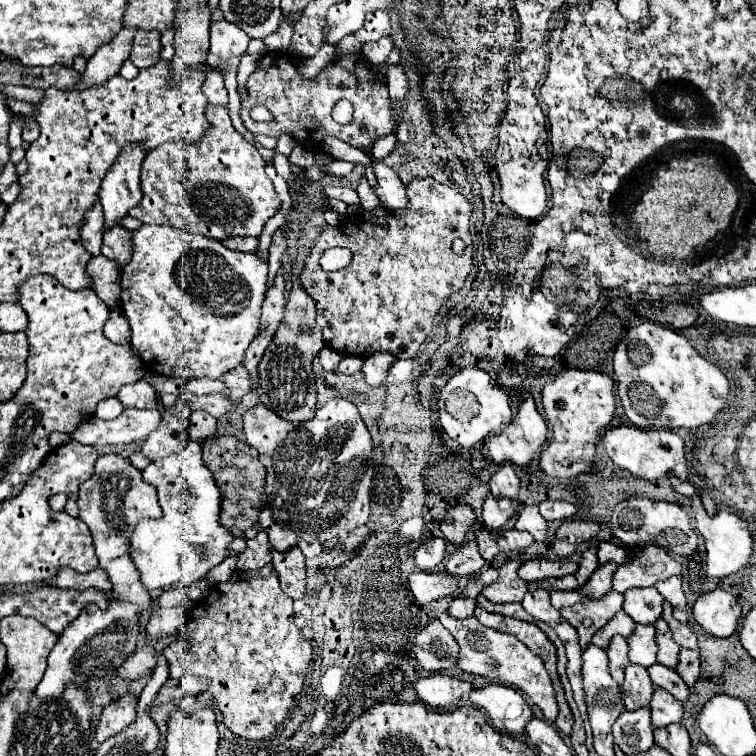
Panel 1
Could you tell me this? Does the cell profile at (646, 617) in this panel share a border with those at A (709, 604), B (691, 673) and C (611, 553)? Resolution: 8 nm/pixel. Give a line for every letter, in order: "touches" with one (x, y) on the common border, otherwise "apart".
A: apart
B: apart
C: apart

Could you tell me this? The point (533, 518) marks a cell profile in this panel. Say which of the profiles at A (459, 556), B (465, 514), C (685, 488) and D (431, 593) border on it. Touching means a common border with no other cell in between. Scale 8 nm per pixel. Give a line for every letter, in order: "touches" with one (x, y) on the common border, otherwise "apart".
A: apart
B: apart
C: apart
D: apart

